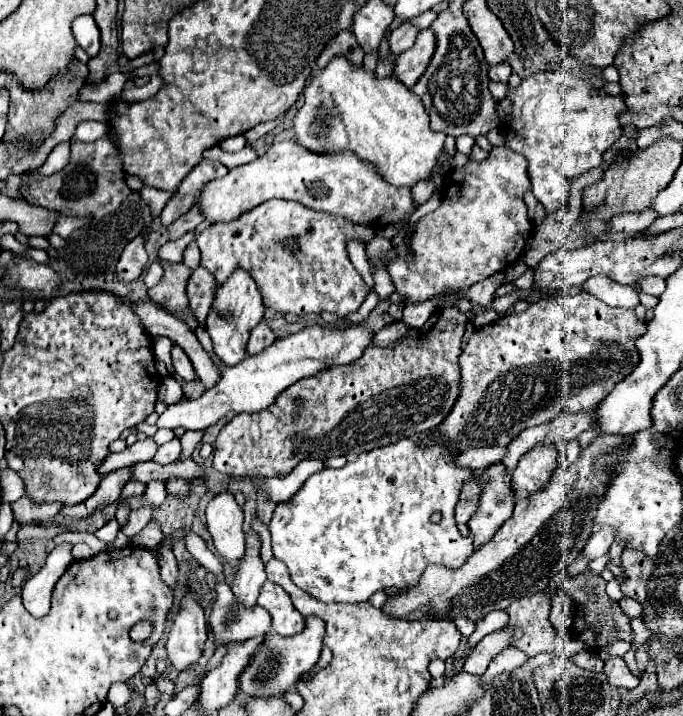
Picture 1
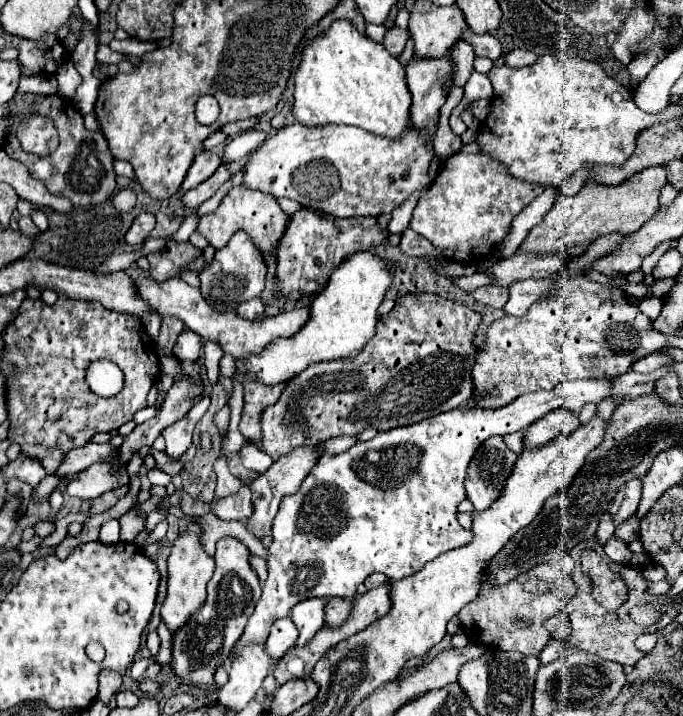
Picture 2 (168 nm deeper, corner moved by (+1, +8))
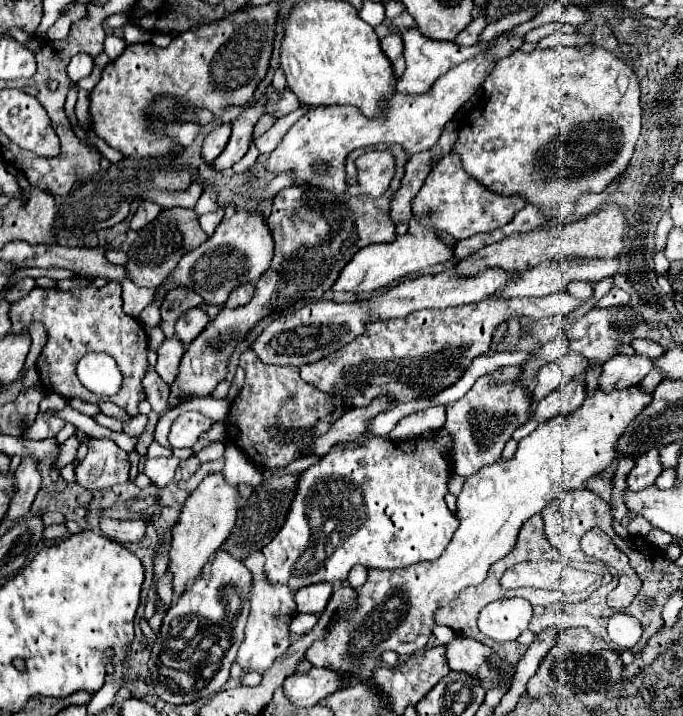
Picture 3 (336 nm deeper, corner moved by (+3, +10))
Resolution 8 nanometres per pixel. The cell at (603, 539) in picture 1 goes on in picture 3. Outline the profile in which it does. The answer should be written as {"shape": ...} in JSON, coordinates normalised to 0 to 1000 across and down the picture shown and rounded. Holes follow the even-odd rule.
{"shape":[[[953,627],[950,633],[939,635],[930,644],[930,652],[924,655],[924,661],[918,663],[918,680],[927,686],[939,686],[950,677],[956,677],[956,672],[962,669],[962,663],[968,661],[968,647],[965,647],[965,630]]]}

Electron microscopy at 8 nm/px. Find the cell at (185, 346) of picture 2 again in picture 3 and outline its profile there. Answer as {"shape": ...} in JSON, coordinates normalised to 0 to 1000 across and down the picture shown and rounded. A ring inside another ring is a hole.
{"shape":[[[294,429],[277,432],[256,451],[256,468],[262,471],[262,476],[268,482],[277,482],[277,476],[283,476],[283,471],[294,468],[294,462],[303,457],[303,451],[306,451],[306,443]]]}

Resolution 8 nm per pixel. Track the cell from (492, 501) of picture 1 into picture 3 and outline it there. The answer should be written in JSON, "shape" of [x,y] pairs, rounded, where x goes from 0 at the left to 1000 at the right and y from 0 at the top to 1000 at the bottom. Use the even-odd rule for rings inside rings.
{"shape":[[[739,513],[719,524],[698,529],[693,543],[666,563],[654,566],[654,588],[652,599],[663,608],[666,627],[666,661],[675,666],[690,666],[701,661],[710,649],[728,647],[734,641],[736,624],[745,616],[748,605],[766,594],[777,577],[777,554],[754,538],[760,524],[760,513]],[[722,532],[736,532],[736,538],[719,541]]]}

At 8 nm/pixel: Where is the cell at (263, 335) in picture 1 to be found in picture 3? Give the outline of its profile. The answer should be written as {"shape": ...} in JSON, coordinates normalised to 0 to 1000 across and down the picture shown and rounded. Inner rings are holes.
{"shape":[[[353,398],[353,401],[347,401],[347,404],[335,412],[329,429],[347,432],[347,429],[353,429],[353,426],[362,426],[362,423],[370,418],[370,406],[373,406],[370,398]]]}

